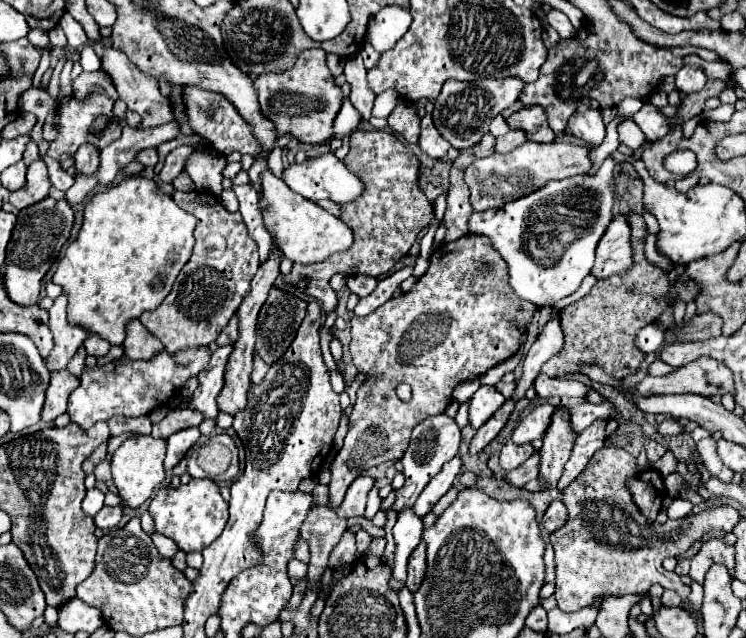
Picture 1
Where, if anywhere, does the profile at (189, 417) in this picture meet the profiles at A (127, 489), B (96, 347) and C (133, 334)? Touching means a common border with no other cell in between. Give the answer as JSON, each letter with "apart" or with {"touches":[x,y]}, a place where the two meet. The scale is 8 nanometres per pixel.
{"A":{"touches":[158,438]},"B":"apart","C":"apart"}

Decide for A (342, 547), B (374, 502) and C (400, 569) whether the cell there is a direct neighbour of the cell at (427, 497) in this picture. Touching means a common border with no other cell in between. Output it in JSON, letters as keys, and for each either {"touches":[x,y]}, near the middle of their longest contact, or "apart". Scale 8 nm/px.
{"A":"apart","B":"apart","C":{"touches":[414,513]}}

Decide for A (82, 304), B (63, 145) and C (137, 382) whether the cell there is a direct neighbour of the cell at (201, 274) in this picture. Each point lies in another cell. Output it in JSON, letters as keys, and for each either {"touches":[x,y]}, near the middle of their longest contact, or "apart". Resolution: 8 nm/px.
{"A":{"touches":[186,261]},"B":"apart","C":{"touches":[183,349]}}

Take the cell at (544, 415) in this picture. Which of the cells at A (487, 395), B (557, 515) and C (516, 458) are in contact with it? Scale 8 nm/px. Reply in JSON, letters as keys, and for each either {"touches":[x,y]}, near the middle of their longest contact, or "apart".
{"A":"apart","B":"apart","C":{"touches":[519,444]}}

